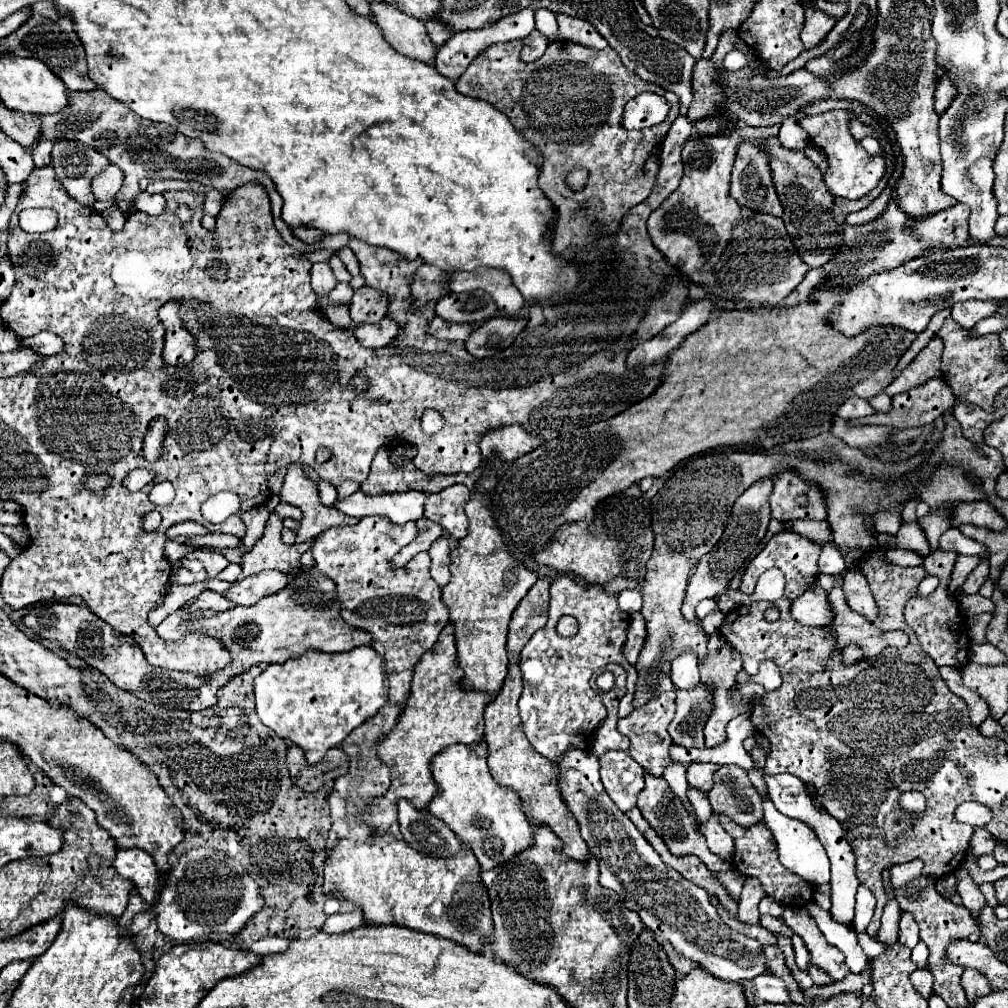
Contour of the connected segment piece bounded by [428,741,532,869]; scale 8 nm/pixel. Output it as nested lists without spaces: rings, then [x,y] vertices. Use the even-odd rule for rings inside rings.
[[[484,741],[472,745],[452,745],[432,757],[430,769],[440,793],[432,797],[428,809],[474,851],[482,869],[494,869],[530,845],[532,825],[522,811],[518,793],[494,781],[486,757],[488,745]]]

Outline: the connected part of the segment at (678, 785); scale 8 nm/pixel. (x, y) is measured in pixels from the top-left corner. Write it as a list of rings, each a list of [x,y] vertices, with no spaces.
[[[670,761],[668,763],[668,767],[664,769],[664,775],[662,775],[666,781],[668,781],[668,785],[670,785],[670,789],[682,799],[682,803],[684,803],[684,807],[688,809],[688,813],[692,815],[692,819],[696,819],[696,815],[692,813],[692,807],[688,805],[688,797],[686,797],[686,789],[688,789],[688,781],[686,781],[686,765],[684,763],[676,763],[676,761]]]

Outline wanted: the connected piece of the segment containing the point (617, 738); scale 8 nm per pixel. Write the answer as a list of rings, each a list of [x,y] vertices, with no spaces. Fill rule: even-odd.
[[[598,691],[600,693],[600,699],[602,703],[606,705],[608,709],[608,717],[602,721],[602,725],[598,727],[596,731],[596,741],[592,745],[592,753],[596,757],[604,755],[606,751],[612,751],[612,749],[622,749],[622,751],[628,751],[630,747],[630,741],[628,737],[624,737],[618,729],[616,729],[616,723],[618,723],[618,701],[608,701],[606,693]]]

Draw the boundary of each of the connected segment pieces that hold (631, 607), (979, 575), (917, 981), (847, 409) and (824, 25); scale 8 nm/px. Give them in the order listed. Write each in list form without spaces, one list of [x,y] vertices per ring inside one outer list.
[[[626,589],[626,591],[622,591],[620,597],[618,597],[618,603],[620,603],[620,609],[624,613],[628,613],[628,615],[640,611],[640,607],[642,607],[642,593],[640,593],[640,589]]]
[[[980,561],[980,565],[968,575],[968,579],[966,579],[966,583],[962,585],[962,591],[966,593],[966,595],[974,595],[974,593],[978,593],[978,589],[982,587],[982,583],[988,579],[988,561]]]
[[[916,969],[912,975],[910,975],[910,981],[914,985],[914,989],[922,995],[922,997],[930,997],[933,992],[934,977],[928,969]]]
[[[850,397],[848,401],[844,401],[844,405],[838,409],[838,417],[850,421],[850,419],[858,419],[864,415],[872,415],[874,409],[868,405],[868,401],[860,399],[860,397]]]
[[[810,1],[806,3],[805,23],[800,33],[800,38],[806,49],[814,49],[818,43],[824,41],[824,37],[836,25],[836,21],[832,21],[832,17],[824,17],[816,5]]]

